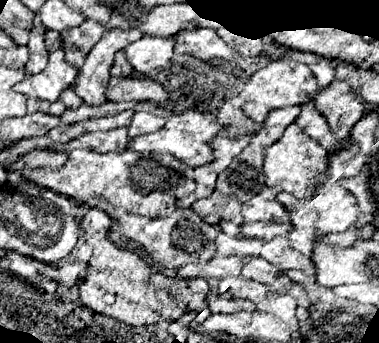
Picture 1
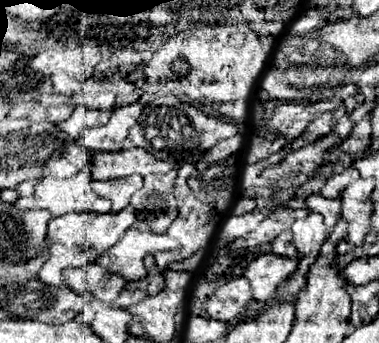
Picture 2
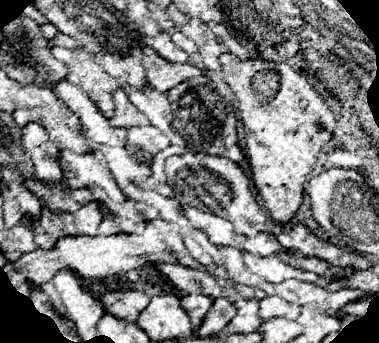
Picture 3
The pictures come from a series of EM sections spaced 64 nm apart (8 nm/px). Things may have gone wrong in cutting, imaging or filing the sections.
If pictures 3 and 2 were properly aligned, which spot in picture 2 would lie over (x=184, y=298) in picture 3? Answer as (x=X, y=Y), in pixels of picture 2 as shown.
(x=272, y=250)

